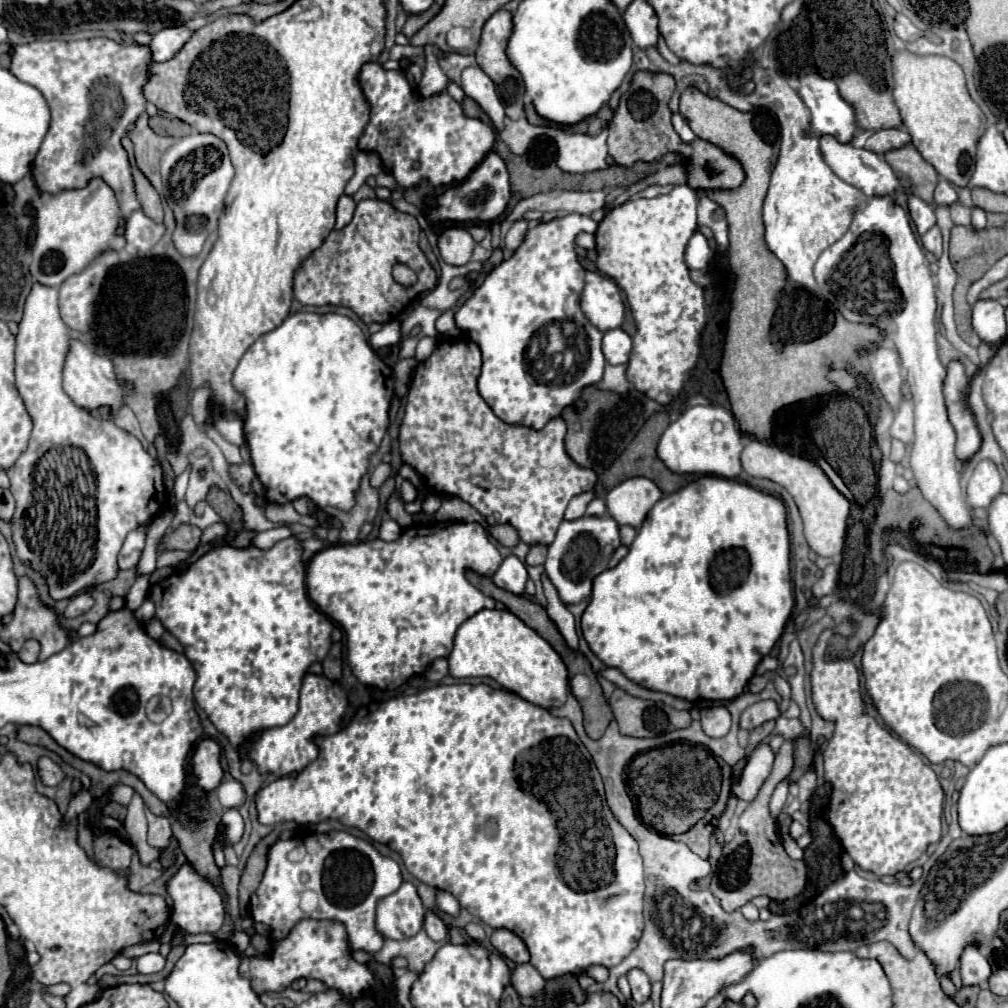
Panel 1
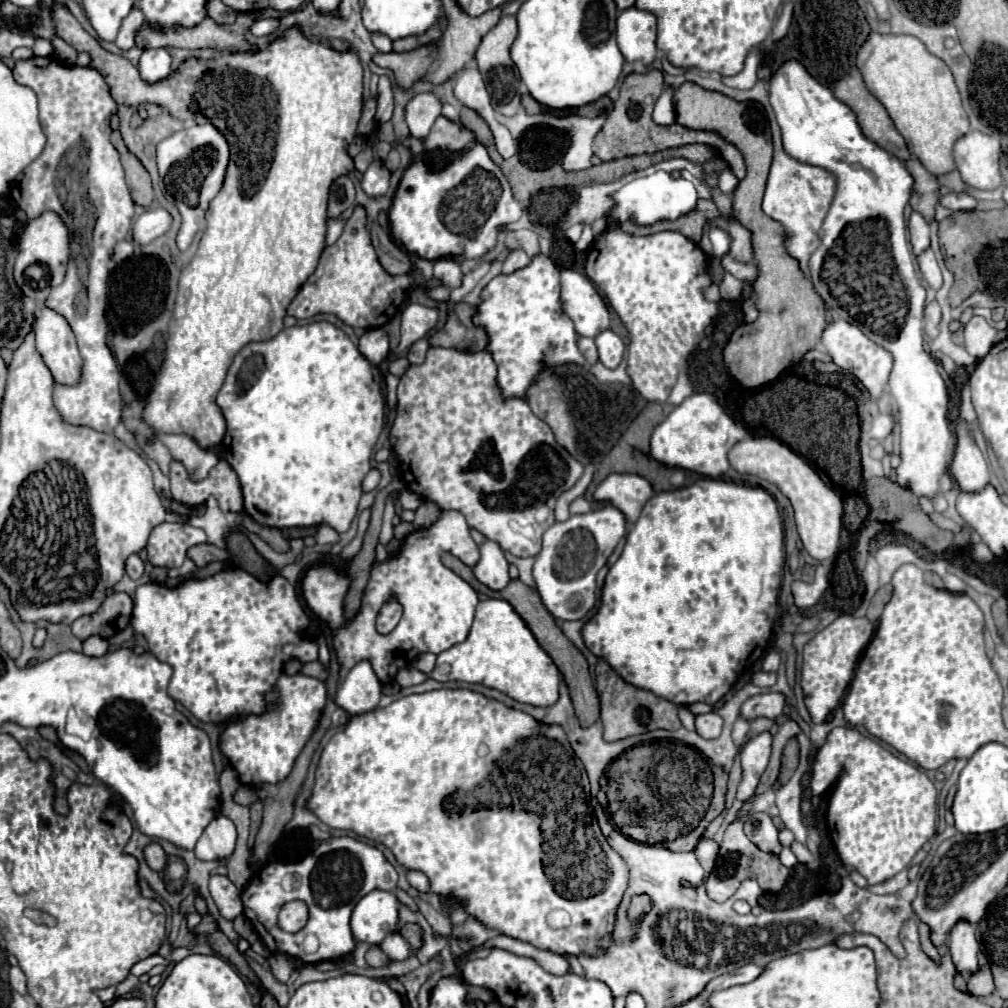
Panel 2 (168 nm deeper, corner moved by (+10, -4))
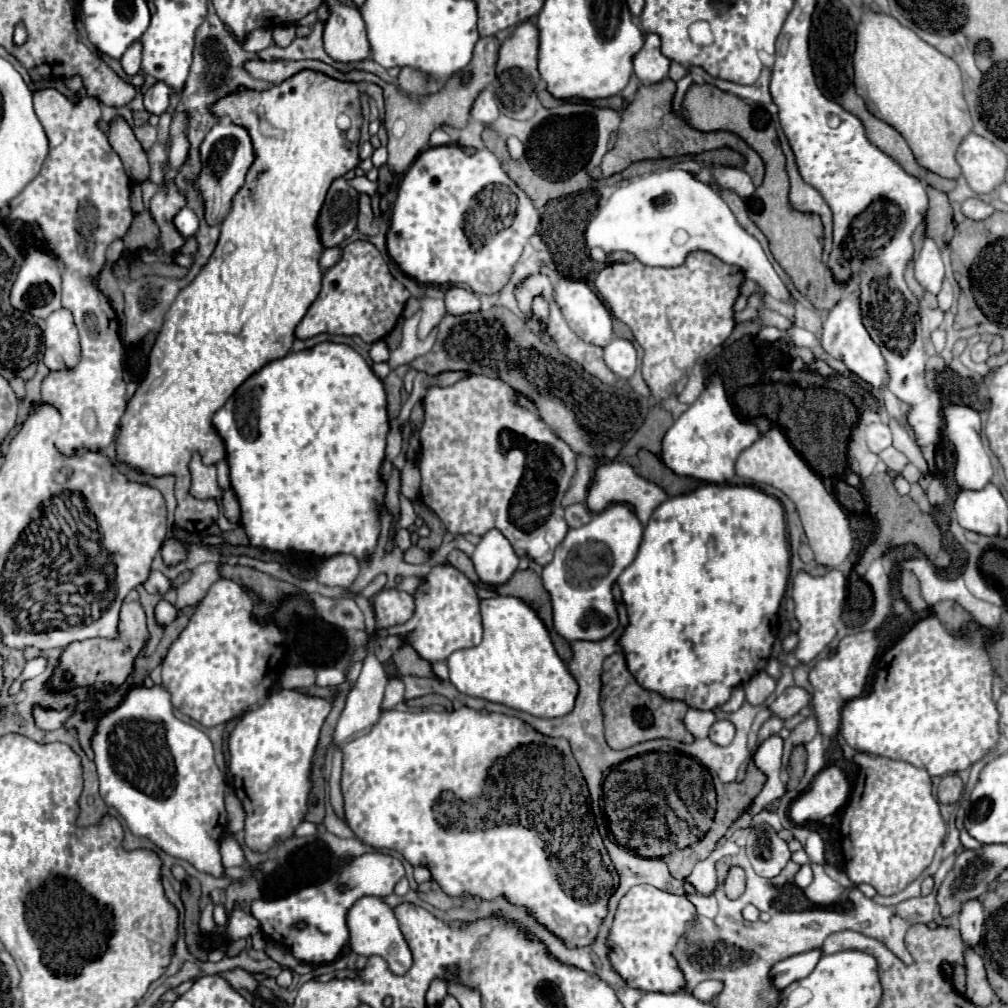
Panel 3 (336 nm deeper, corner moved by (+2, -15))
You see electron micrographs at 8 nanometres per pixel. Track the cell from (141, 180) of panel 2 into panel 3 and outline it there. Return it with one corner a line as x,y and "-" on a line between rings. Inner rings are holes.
122,119
112,121
108,139
110,139
112,149
120,155
128,177
134,183
148,181
148,175
150,175
148,157
146,157
146,151
142,149
142,145
136,141
130,125
126,121
122,121

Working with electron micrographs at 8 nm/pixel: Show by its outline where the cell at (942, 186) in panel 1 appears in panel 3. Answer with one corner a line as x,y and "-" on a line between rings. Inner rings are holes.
972,197
972,199
962,203
962,213
968,219
986,219
986,217
990,217
994,213
994,207
990,203
984,203
978,197

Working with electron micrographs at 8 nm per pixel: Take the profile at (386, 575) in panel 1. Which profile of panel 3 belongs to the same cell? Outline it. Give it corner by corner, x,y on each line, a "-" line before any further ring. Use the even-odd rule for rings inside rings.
444,563
432,567
432,571
422,577
422,583
414,593
414,601
416,611
410,621
396,627
376,629
376,637
398,635
408,645
412,645
422,659
430,663
446,661
454,651
476,647
482,641
480,599
474,585
458,569

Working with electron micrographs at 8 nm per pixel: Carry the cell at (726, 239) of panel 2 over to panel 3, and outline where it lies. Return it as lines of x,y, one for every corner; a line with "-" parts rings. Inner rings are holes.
668,169
668,171
660,171
660,173
642,175
642,177
628,181
626,185
618,187
612,193
612,197
608,199
608,203
604,205
604,209
600,209
594,215
594,219
590,221
590,225
586,229
586,245
602,247
606,253
630,251
636,255
638,261
642,261
650,267
676,267
676,265
682,265
682,261
686,259
686,255
690,251
696,251
696,249
708,251
712,255
716,255
718,259
722,259
724,263
740,267
744,277
756,281
772,297
776,297
780,301
790,301
788,289
776,275
776,271
774,271
772,263
768,261
768,257
764,255
760,243
738,225
734,213
724,203
724,199
718,195
718,191
714,191
710,185
700,183
694,175
680,171
680,169

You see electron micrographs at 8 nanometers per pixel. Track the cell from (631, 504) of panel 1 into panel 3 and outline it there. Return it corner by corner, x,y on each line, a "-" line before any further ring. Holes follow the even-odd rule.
614,461
614,463
606,463
606,465
598,467
598,471
596,471
596,475
594,475
594,487
590,487
590,495
588,495
588,499
586,499
586,505
590,507
592,513
600,513
600,511
608,509
610,505
624,503
624,505
630,505
630,507
634,509
636,517
640,519
640,523
646,525
648,519
650,519
650,515
652,515
652,511
654,511
660,503
664,503
666,497
668,497
668,495
666,495
658,485
654,485
654,483
642,479
640,475
636,475
634,469
632,469
628,463

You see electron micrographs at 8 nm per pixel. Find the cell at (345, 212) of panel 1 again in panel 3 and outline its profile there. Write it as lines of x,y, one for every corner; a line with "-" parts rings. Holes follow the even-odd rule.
328,247
328,249
324,249
324,253
322,253
322,257
320,257
320,267
322,267
322,271
330,269
338,259
340,259
340,247

